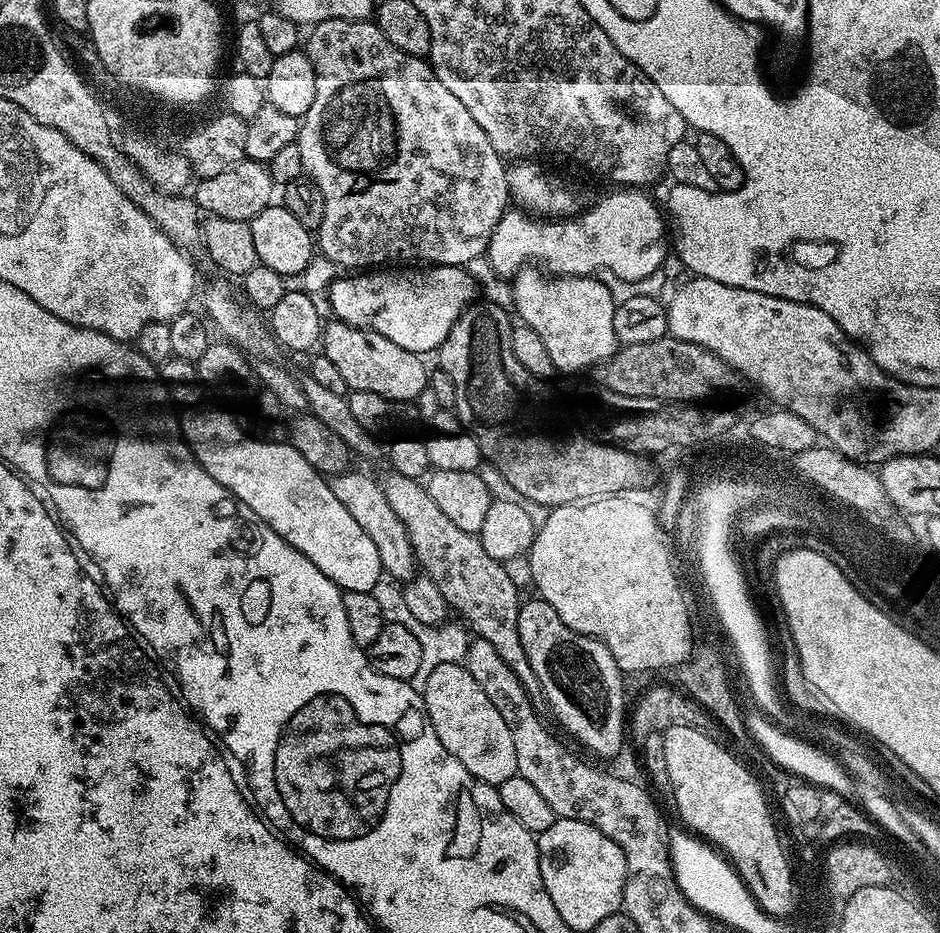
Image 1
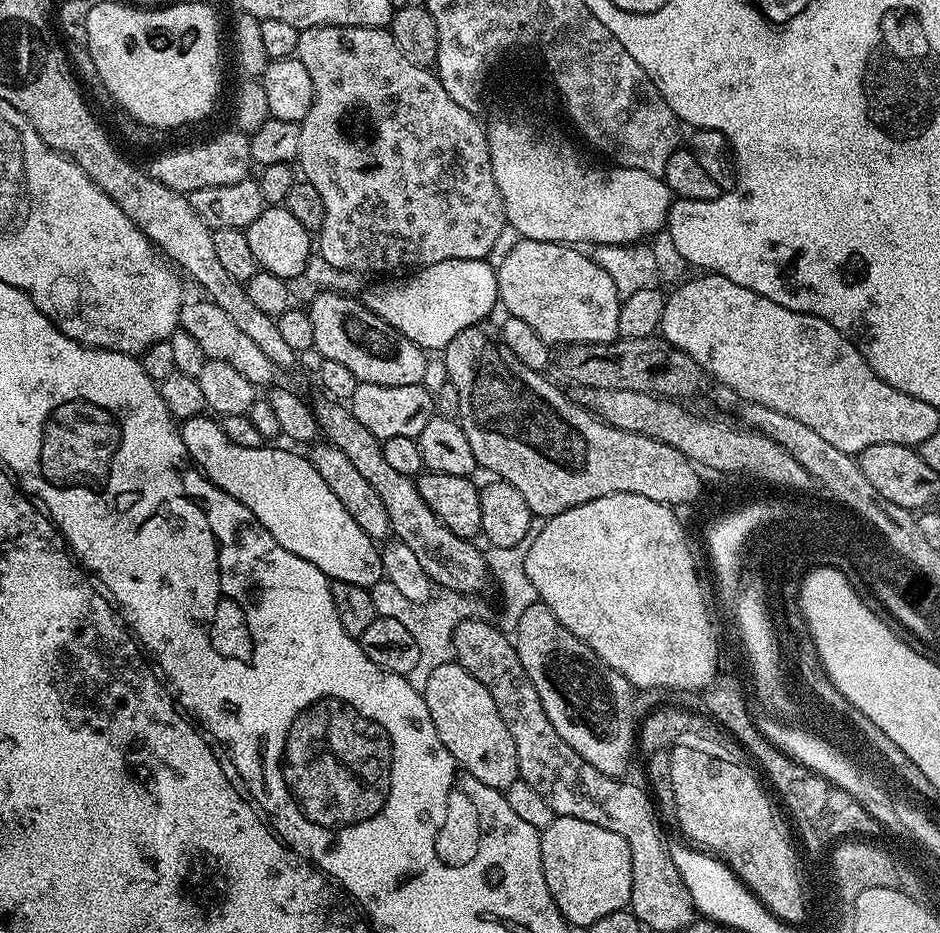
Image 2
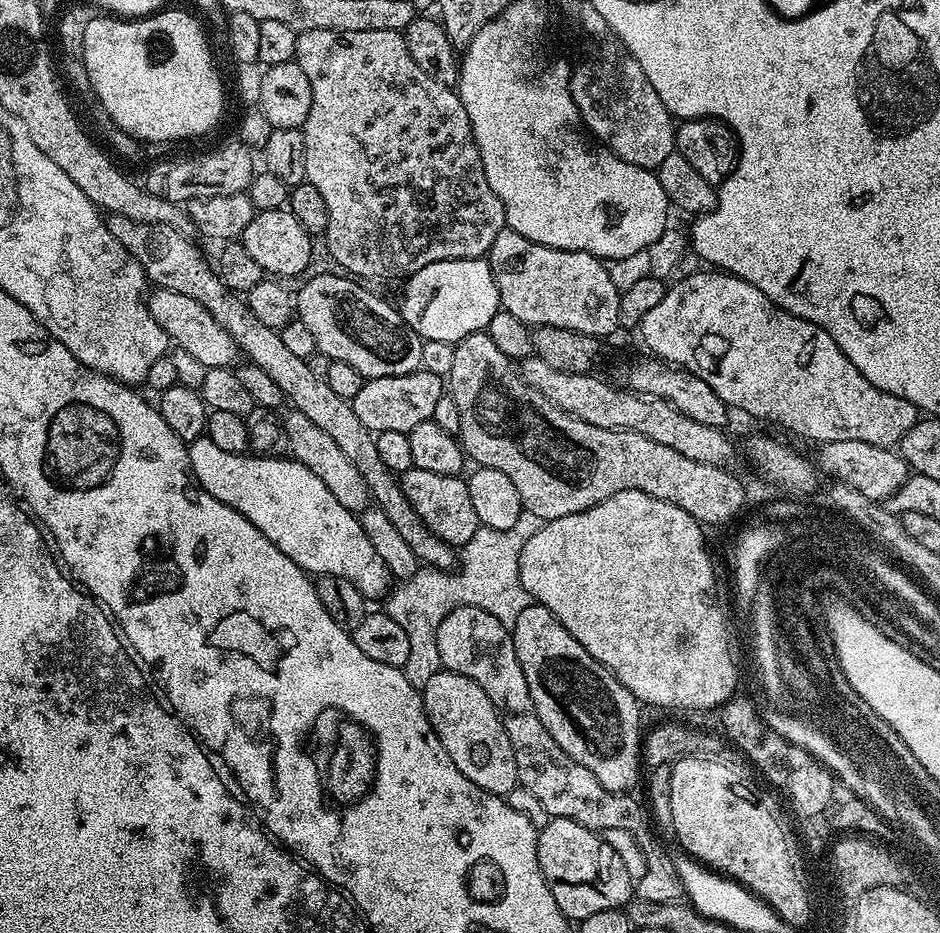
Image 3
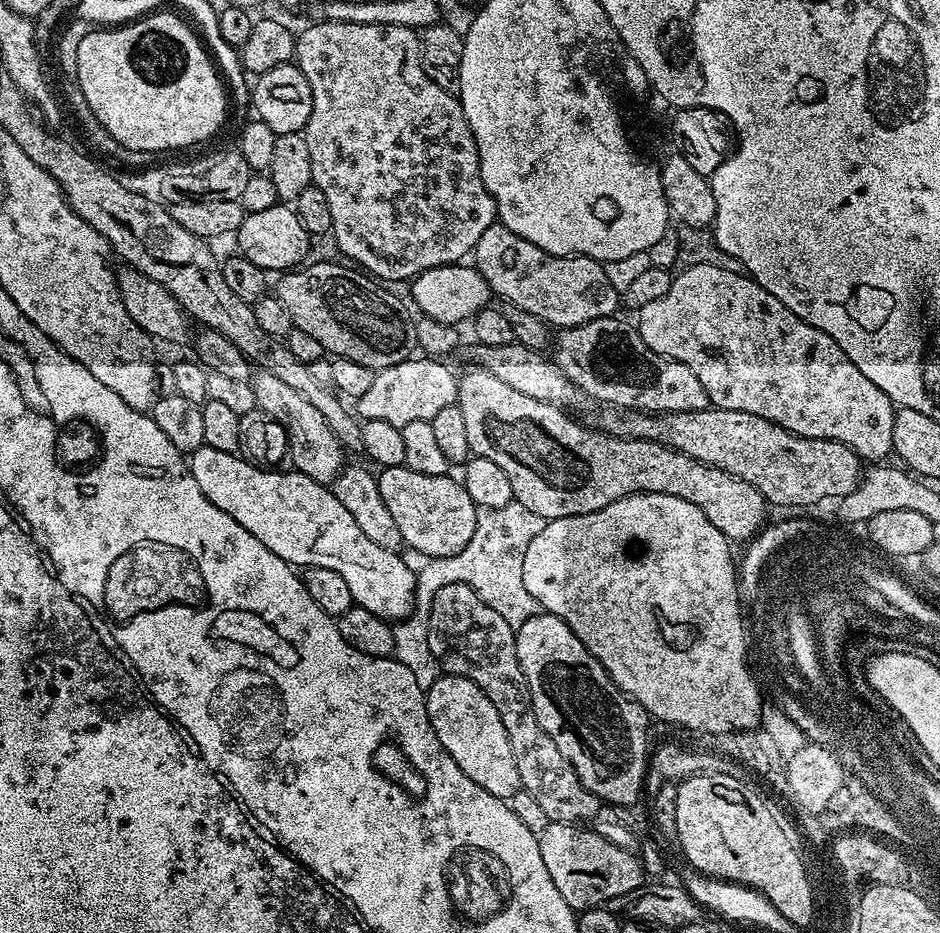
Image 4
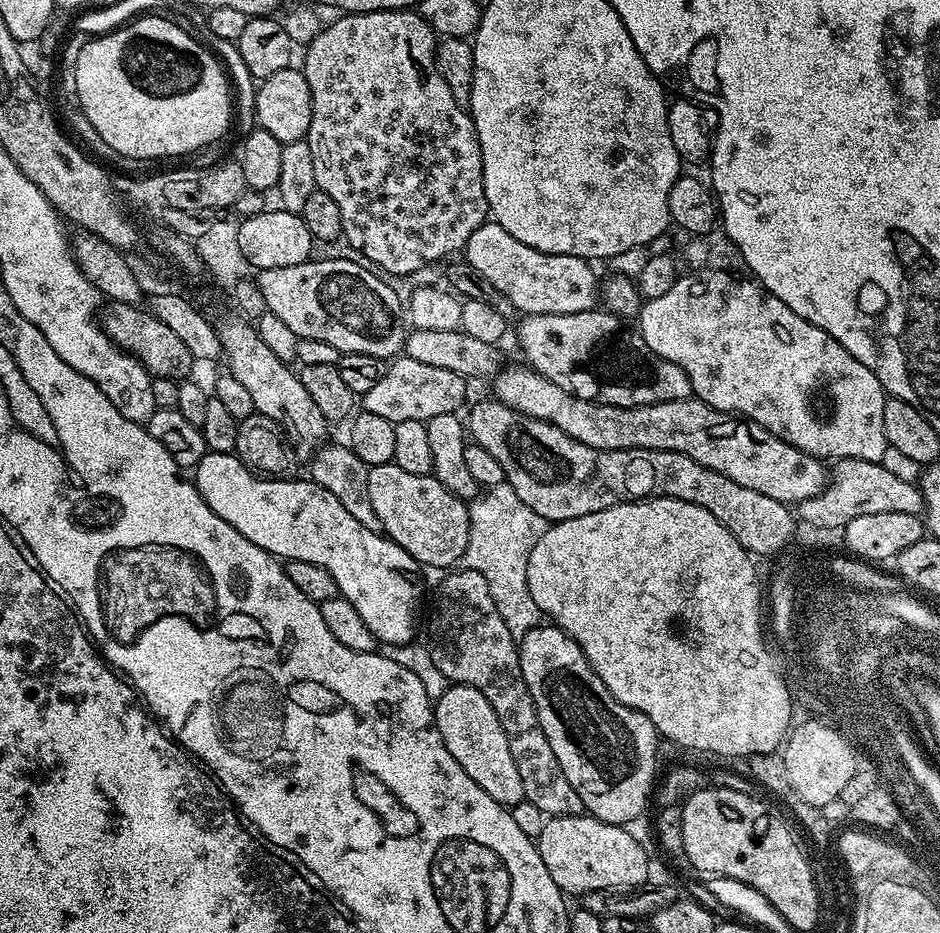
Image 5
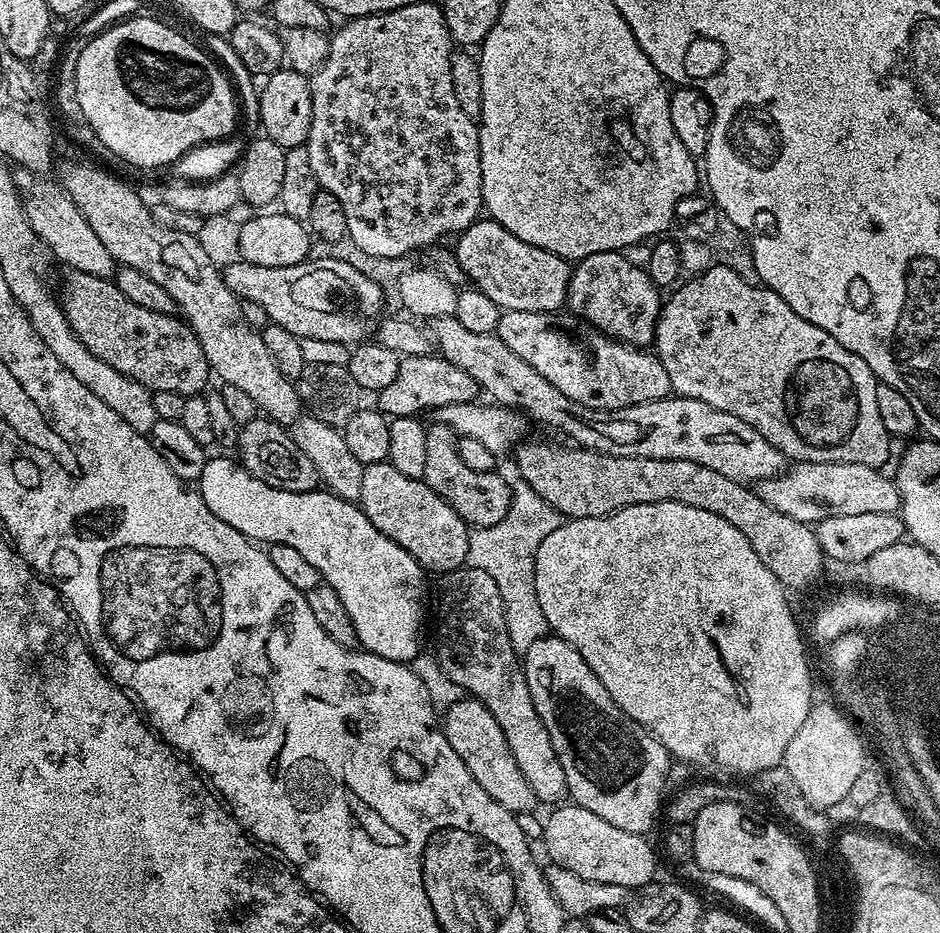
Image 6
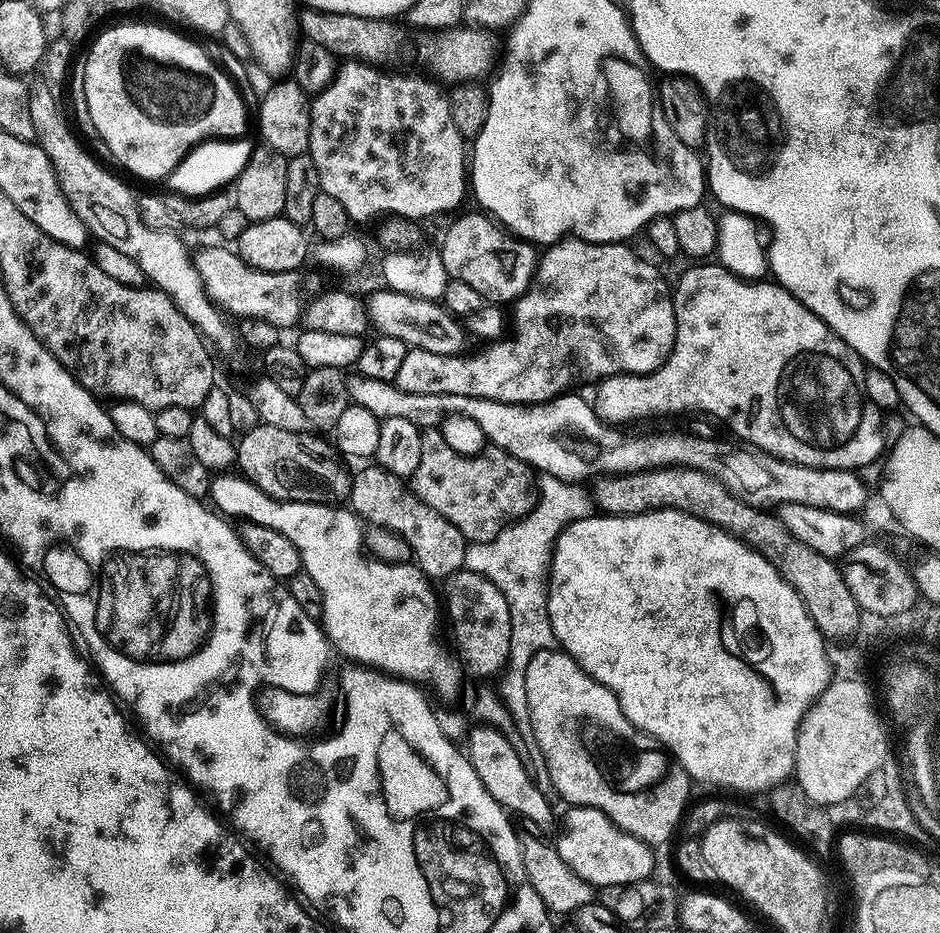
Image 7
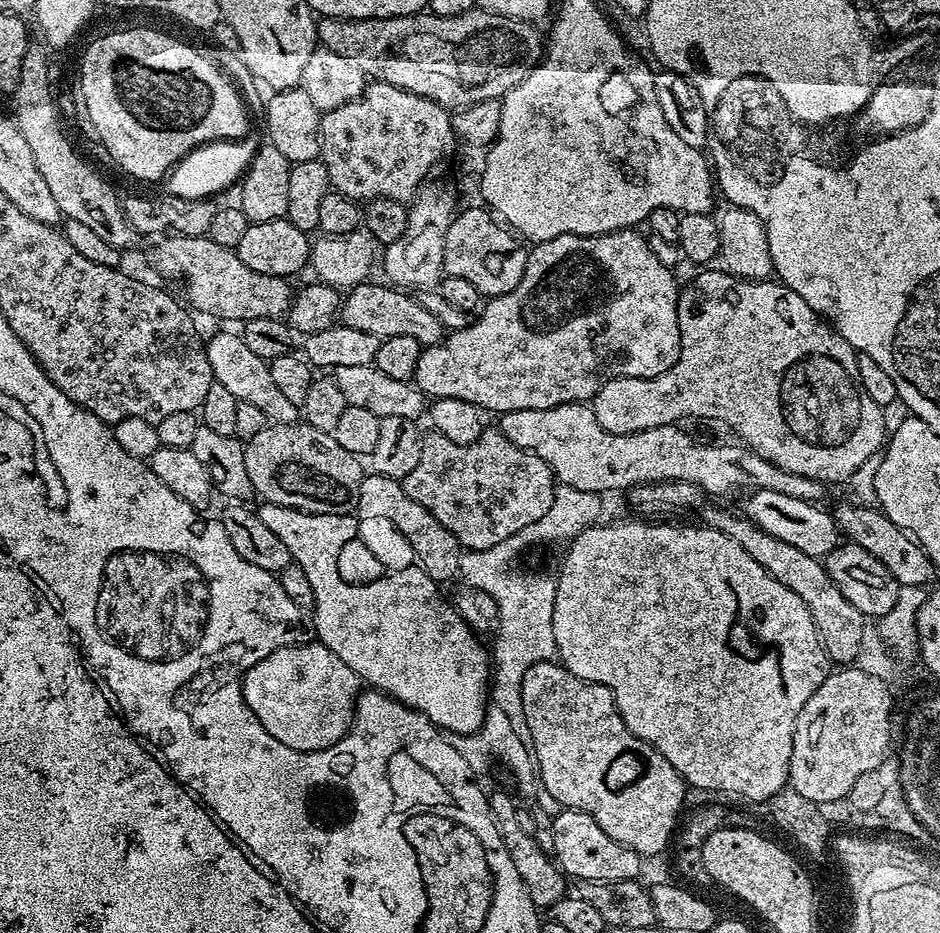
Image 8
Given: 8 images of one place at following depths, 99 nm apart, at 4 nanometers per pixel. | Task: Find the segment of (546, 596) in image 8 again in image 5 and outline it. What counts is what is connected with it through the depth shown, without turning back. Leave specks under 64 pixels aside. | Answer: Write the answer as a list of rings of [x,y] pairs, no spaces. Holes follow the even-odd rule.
[[[507,482],[487,489],[471,501],[468,504],[468,517],[472,525],[468,545],[464,551],[463,567],[474,570],[486,578],[490,586],[490,594],[498,606],[498,614],[502,614],[502,618],[508,623],[512,636],[515,632],[520,632],[525,636],[530,630],[541,627],[542,613],[538,602],[530,598],[530,586],[526,582],[526,566],[530,558],[530,550],[534,550],[538,538],[542,538],[542,534],[550,526],[550,521],[542,518],[542,514],[530,510],[530,506],[526,506],[526,502],[522,502],[518,494],[514,494],[514,490]]]

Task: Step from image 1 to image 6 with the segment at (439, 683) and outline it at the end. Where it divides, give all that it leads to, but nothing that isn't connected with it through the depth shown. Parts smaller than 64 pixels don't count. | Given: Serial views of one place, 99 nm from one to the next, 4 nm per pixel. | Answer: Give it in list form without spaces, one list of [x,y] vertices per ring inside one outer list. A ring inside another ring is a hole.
[[[471,698],[460,699],[464,700],[454,701],[448,713],[442,716],[442,731],[446,742],[450,742],[454,754],[462,758],[466,770],[470,770],[478,786],[482,786],[490,798],[501,802],[516,800],[515,807],[519,811],[533,811],[538,804],[536,795],[534,790],[530,790],[526,778],[522,778],[522,770],[518,770],[518,762],[514,762],[514,754],[510,754],[510,746],[506,746],[506,734],[502,734],[502,726],[498,726],[494,714],[490,714],[482,702]]]

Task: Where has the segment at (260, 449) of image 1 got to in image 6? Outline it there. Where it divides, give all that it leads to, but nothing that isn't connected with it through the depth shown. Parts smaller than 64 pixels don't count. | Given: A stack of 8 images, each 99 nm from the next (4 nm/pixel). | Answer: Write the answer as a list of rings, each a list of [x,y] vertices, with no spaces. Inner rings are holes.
[[[213,455],[208,459],[198,481],[199,494],[208,509],[234,530],[245,534],[260,532],[259,539],[265,545],[285,544],[300,551],[314,565],[314,570],[318,570],[321,581],[334,586],[338,598],[342,598],[342,606],[346,606],[346,614],[350,614],[350,622],[354,622],[358,645],[363,651],[373,652],[375,656],[387,660],[411,662],[417,659],[421,655],[420,623],[424,620],[426,577],[425,569],[420,567],[419,562],[406,550],[402,550],[398,542],[386,538],[386,534],[382,534],[378,526],[366,518],[359,503],[338,498],[327,490],[291,492],[266,486],[266,482],[251,476],[244,465],[233,457],[232,461],[228,457],[231,455],[220,455],[224,456]]]

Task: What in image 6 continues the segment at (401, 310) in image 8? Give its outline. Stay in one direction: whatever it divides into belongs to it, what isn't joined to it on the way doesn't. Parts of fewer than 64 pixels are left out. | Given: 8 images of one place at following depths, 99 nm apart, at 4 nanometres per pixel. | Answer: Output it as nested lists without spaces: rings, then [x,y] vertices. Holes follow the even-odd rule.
[[[439,316],[438,319],[431,321],[430,336],[434,341],[434,348],[439,355],[443,356],[446,362],[450,362],[454,366],[458,366],[458,370],[462,370],[466,374],[470,374],[470,378],[474,378],[477,389],[489,392],[491,399],[495,403],[501,404],[503,408],[515,408],[524,413],[531,421],[538,420],[542,424],[549,424],[558,432],[562,432],[573,445],[588,448],[591,452],[601,452],[607,456],[621,456],[622,458],[666,458],[667,460],[685,460],[686,462],[698,462],[698,466],[710,466],[710,470],[718,470],[718,474],[730,478],[739,484],[755,486],[761,480],[769,480],[775,476],[779,476],[786,467],[786,458],[774,446],[770,446],[770,442],[766,442],[766,438],[762,438],[762,434],[758,434],[758,430],[754,430],[754,426],[750,426],[746,422],[742,422],[742,418],[738,418],[734,414],[726,414],[722,410],[718,410],[714,406],[706,406],[706,402],[698,402],[698,398],[686,398],[671,394],[662,397],[658,402],[646,402],[645,404],[635,404],[634,406],[626,406],[620,408],[617,412],[599,412],[593,408],[582,406],[578,402],[574,402],[570,398],[566,398],[566,394],[562,394],[562,390],[558,390],[554,386],[550,386],[550,382],[546,382],[546,378],[542,378],[542,374],[538,374],[538,370],[534,370],[534,366],[530,366],[530,362],[522,362],[522,358],[518,358],[518,354],[514,354],[514,350],[510,350],[510,346],[506,346],[506,342],[502,342],[502,338],[498,338],[495,332],[490,334],[473,334],[471,330],[466,330],[466,326],[462,326],[462,322],[458,322],[455,316]]]

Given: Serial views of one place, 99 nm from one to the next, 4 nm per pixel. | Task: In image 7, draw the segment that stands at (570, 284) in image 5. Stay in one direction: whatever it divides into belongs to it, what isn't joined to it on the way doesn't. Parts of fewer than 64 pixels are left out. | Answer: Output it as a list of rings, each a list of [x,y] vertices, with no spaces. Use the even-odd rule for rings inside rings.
[[[479,215],[455,217],[457,220],[449,226],[440,244],[438,258],[451,279],[474,286],[485,301],[496,306],[511,305],[533,287],[538,272],[537,249],[529,241],[509,234],[495,219]]]

